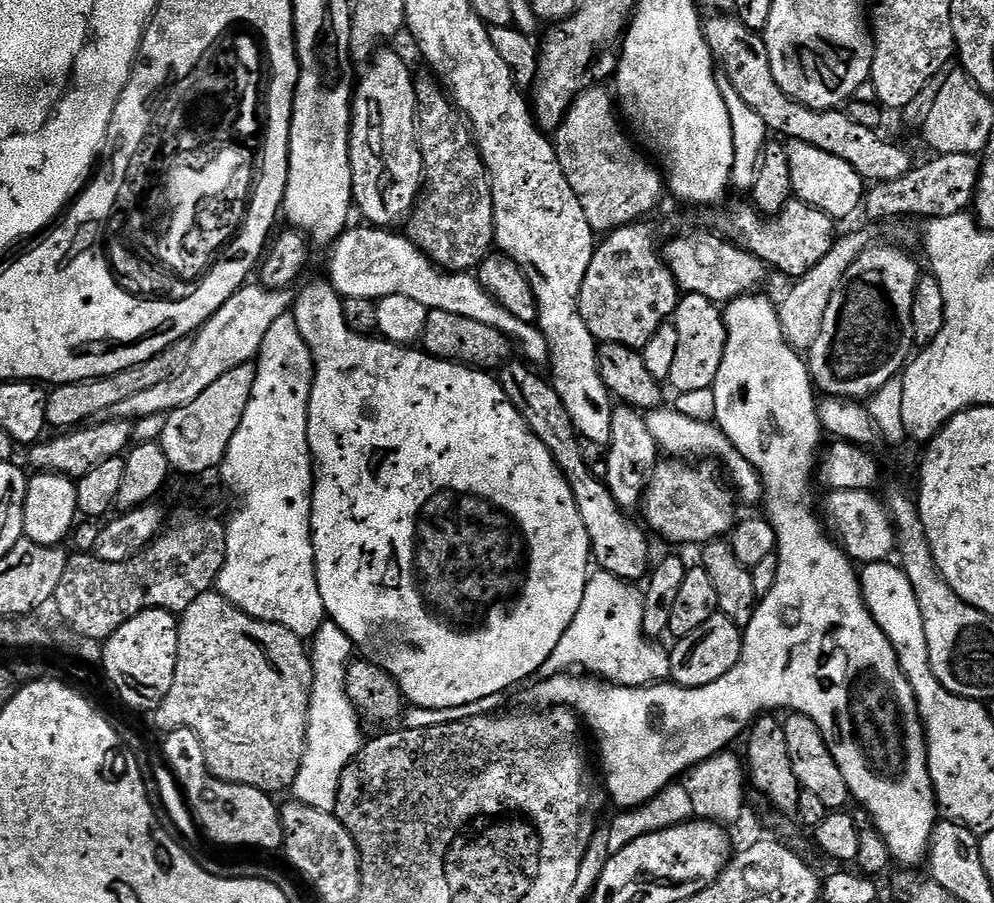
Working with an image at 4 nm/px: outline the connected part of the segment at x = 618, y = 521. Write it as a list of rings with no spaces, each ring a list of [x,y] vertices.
[[[509,358],[499,365],[498,379],[512,405],[520,411],[530,430],[542,442],[542,446],[550,450],[554,462],[560,468],[560,473],[566,478],[574,494],[574,502],[578,506],[582,526],[586,526],[588,547],[595,567],[609,572],[611,576],[617,576],[619,580],[643,581],[650,572],[648,540],[644,537],[645,529],[639,523],[636,525],[628,517],[631,515],[615,502],[605,481],[597,479],[586,468],[582,450],[579,448],[581,437],[576,431],[570,414],[566,414],[566,406],[562,406],[562,398],[558,398],[551,379],[544,377],[543,380],[535,371],[539,372],[531,363],[520,358],[517,360]]]

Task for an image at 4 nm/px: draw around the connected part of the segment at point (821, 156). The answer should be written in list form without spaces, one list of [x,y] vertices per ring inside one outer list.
[[[791,141],[787,145],[791,191],[795,199],[805,200],[810,206],[825,212],[827,216],[839,218],[848,216],[860,204],[866,182],[856,173],[850,162],[820,150],[806,142]]]

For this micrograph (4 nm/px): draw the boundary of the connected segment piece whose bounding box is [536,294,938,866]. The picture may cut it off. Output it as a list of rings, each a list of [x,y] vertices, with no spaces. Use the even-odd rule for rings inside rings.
[[[740,294],[735,298],[727,301],[723,309],[724,326],[728,340],[724,346],[724,357],[718,366],[715,380],[710,387],[714,394],[714,406],[716,407],[715,423],[724,431],[726,438],[750,462],[750,466],[757,474],[760,475],[762,485],[762,504],[766,509],[768,521],[774,526],[776,535],[776,550],[774,561],[776,560],[776,577],[772,580],[772,589],[768,593],[763,593],[762,599],[757,603],[754,614],[750,618],[748,627],[743,629],[742,643],[740,646],[740,657],[736,664],[722,674],[714,682],[706,686],[697,688],[683,688],[681,684],[675,682],[657,682],[647,686],[629,686],[627,684],[613,684],[603,678],[597,678],[592,674],[552,674],[549,680],[544,680],[536,688],[536,696],[540,699],[539,703],[544,706],[563,706],[572,709],[581,721],[592,731],[592,736],[596,739],[596,744],[600,747],[600,764],[604,767],[604,784],[608,787],[608,792],[612,795],[612,800],[617,804],[617,809],[627,810],[636,808],[639,804],[644,804],[651,796],[656,796],[661,789],[668,787],[677,778],[683,777],[689,768],[699,764],[703,760],[708,760],[711,756],[717,756],[725,751],[736,739],[741,739],[746,725],[759,714],[768,714],[772,708],[788,708],[792,712],[800,712],[806,718],[810,718],[818,726],[830,754],[834,754],[834,762],[838,762],[838,770],[842,770],[842,778],[846,778],[848,795],[859,807],[864,808],[870,814],[874,826],[882,834],[886,846],[892,851],[893,861],[899,862],[904,866],[916,866],[916,864],[925,859],[928,848],[928,839],[932,836],[932,829],[938,823],[938,805],[936,802],[936,791],[930,778],[928,769],[928,744],[924,740],[924,723],[920,720],[920,707],[916,704],[916,695],[902,670],[902,666],[896,657],[894,646],[890,638],[878,626],[878,622],[870,614],[870,610],[864,605],[864,596],[860,593],[860,577],[853,561],[849,560],[843,548],[836,543],[835,539],[830,538],[822,523],[821,517],[812,509],[812,504],[808,501],[808,495],[812,492],[812,480],[814,484],[814,473],[817,471],[818,464],[812,455],[821,447],[820,436],[822,429],[820,426],[820,413],[818,411],[818,398],[814,393],[812,376],[808,372],[808,365],[805,357],[801,353],[794,351],[787,342],[784,341],[782,334],[782,322],[776,313],[776,304],[768,301],[760,294]]]

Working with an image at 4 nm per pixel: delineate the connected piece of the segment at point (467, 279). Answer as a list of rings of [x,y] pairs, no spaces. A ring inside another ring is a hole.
[[[355,226],[349,227],[347,230],[341,232],[336,243],[331,245],[330,252],[332,252],[332,257],[328,260],[328,268],[332,271],[332,276],[330,275],[330,283],[337,292],[340,293],[341,297],[347,298],[349,301],[352,300],[371,300],[371,302],[376,302],[380,300],[383,296],[388,295],[406,295],[407,298],[414,298],[415,301],[420,302],[422,306],[429,310],[446,310],[450,314],[462,314],[462,318],[474,318],[474,322],[486,322],[488,326],[494,326],[499,329],[500,332],[504,333],[508,337],[509,341],[515,342],[516,340],[520,343],[520,348],[524,353],[522,353],[523,359],[525,361],[531,362],[536,366],[547,365],[548,362],[548,343],[544,337],[543,332],[540,331],[539,327],[535,323],[520,320],[519,317],[515,316],[506,310],[506,306],[502,306],[490,295],[487,290],[485,290],[481,285],[479,279],[471,271],[468,270],[445,270],[434,263],[430,257],[419,248],[413,240],[408,239],[407,235],[401,234],[400,236],[396,232],[390,232],[394,230],[389,230],[384,226],[363,226],[364,228],[355,228]]]

